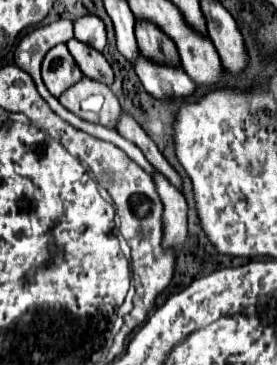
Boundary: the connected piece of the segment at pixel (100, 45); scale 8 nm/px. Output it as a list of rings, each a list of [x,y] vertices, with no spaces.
[[[82,16],[74,22],[74,38],[102,52],[106,46],[106,28],[104,22],[96,16]]]

